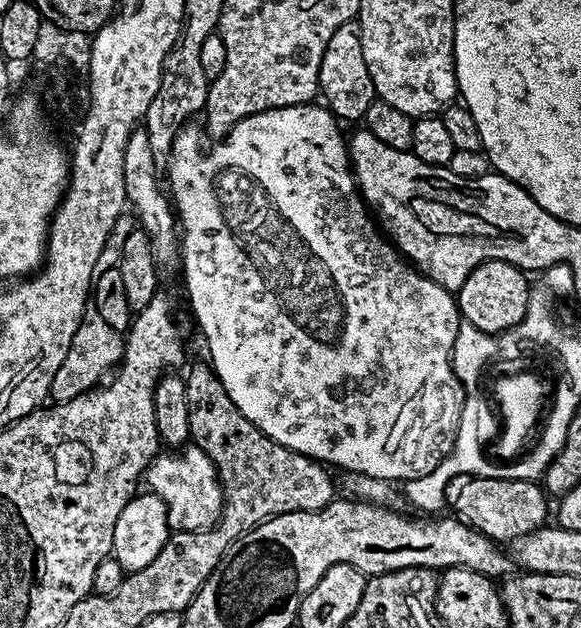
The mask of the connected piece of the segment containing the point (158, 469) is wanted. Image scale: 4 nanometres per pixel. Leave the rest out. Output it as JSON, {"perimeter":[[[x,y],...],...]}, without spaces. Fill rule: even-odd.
{"perimeter":[[[190,443],[181,451],[166,451],[155,457],[144,474],[144,481],[150,484],[147,485],[149,492],[155,493],[166,504],[166,518],[171,530],[201,531],[211,528],[222,516],[222,484],[218,482],[218,469],[196,444]]]}

